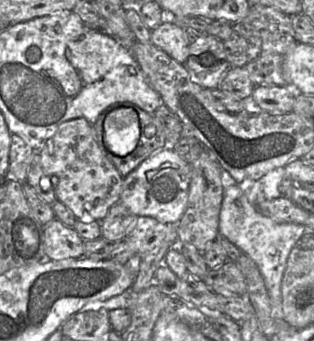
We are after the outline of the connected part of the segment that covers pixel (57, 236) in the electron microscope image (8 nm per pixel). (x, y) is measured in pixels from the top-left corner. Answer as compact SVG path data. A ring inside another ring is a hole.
M56 218L43 228L46 259L63 260L83 257L83 240L73 228L66 227Z

